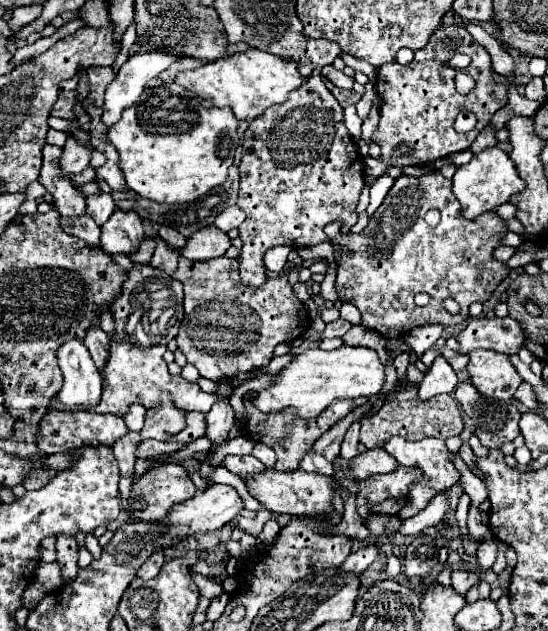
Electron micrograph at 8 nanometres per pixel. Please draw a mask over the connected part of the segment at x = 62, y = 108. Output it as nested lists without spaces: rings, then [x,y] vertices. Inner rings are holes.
[[[78,75],[72,79],[64,79],[60,83],[60,93],[58,99],[50,111],[50,115],[54,117],[62,117],[62,119],[74,119],[74,105],[76,105],[76,87],[78,87]]]

